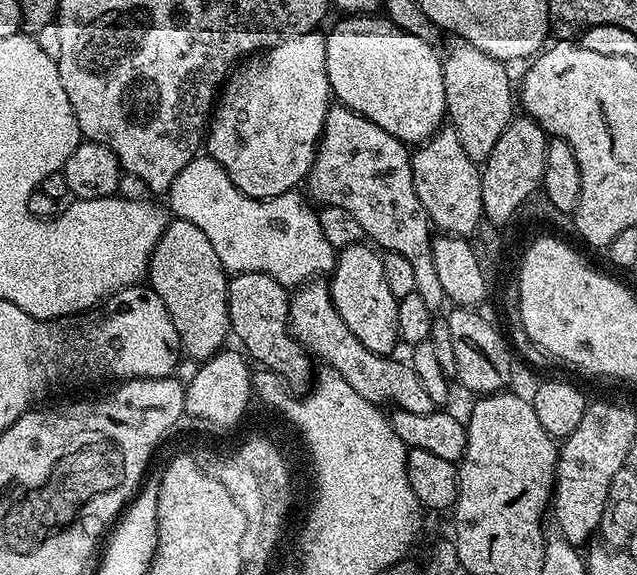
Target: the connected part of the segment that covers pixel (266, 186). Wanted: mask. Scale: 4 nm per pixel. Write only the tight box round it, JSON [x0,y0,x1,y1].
[203,31,331,199]

